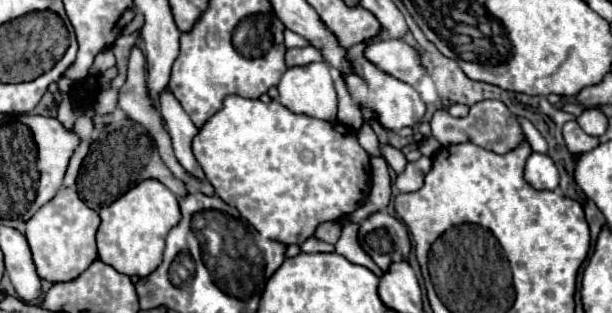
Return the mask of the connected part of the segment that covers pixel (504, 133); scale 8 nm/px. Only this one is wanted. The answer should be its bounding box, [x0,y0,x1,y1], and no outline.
[430,101,524,155]

